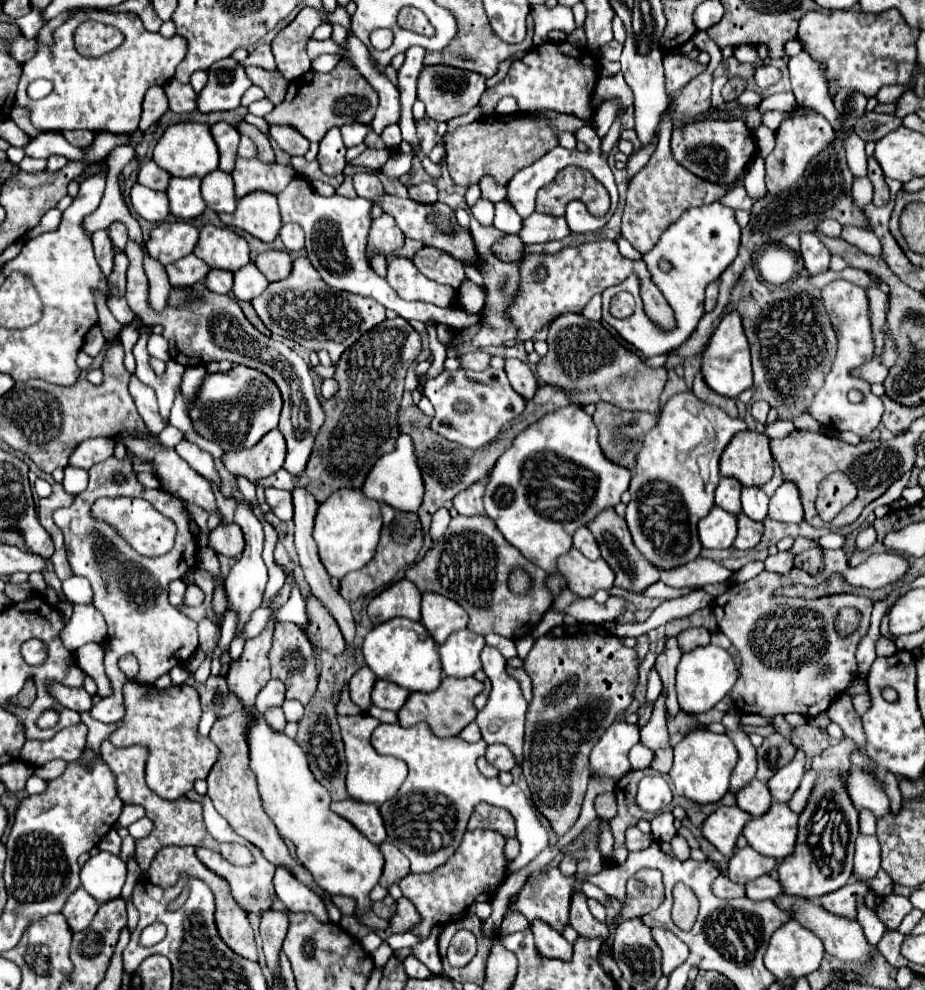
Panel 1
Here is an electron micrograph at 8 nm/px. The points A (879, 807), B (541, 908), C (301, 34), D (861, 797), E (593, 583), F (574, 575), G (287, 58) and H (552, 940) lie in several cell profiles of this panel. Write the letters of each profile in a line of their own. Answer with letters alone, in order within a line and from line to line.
A D
B
C G
E F
H

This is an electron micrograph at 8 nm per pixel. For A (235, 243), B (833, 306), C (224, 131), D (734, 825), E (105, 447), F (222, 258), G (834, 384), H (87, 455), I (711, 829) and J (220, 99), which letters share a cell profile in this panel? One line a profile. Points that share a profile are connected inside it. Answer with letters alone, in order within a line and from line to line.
A F
B G
C
D I
E H
J

